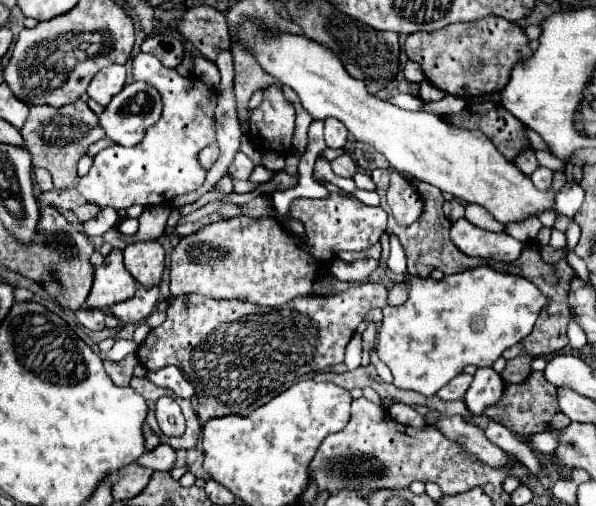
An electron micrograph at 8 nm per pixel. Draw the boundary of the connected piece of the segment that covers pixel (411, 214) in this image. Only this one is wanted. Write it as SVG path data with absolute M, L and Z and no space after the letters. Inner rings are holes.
M355 143L355 159L359 165L363 167L383 167L391 173L391 183L389 183L389 189L387 189L387 205L395 217L395 221L399 225L411 225L413 221L419 219L419 215L423 213L423 197L419 195L419 191L415 189L415 185L411 185L405 175L401 175L399 171L395 171L383 155L379 155L377 151L369 149L367 145L363 143ZM363 151L371 151L375 155L375 161L365 161L363 157Z

